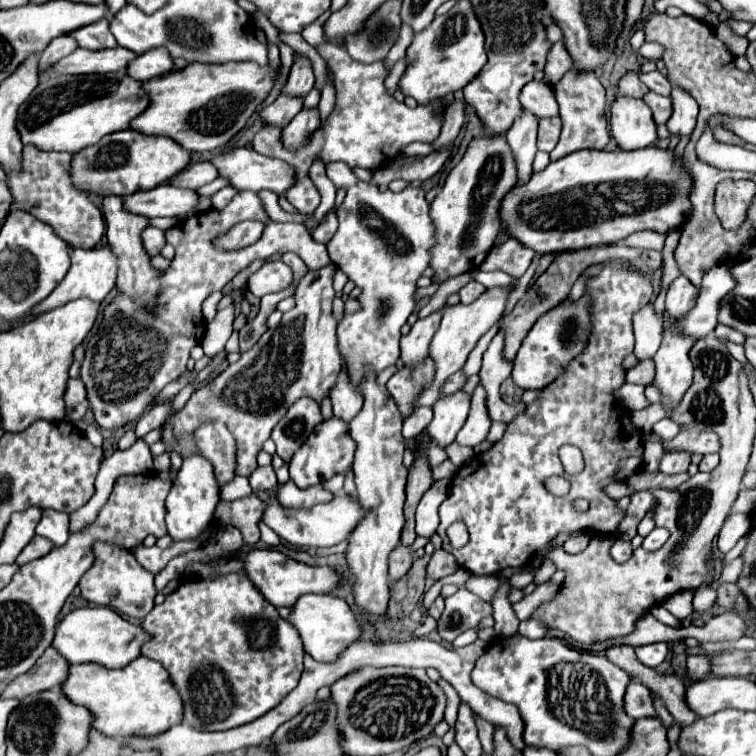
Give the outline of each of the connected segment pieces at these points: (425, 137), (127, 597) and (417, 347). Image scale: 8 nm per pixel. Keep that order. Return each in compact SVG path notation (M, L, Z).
M328 42L318 46L318 52L334 72L336 106L332 114L316 132L310 134L310 138L300 148L294 150L284 148L280 140L280 126L262 126L252 140L256 152L260 152L262 156L280 158L294 168L296 182L286 192L286 200L300 214L312 214L320 204L320 192L308 176L314 160L322 160L324 164L346 162L350 168L360 166L366 170L382 170L398 158L404 146L412 142L434 142L434 136L438 136L438 132L442 130L444 120L442 116L438 116L442 100L434 100L434 104L418 104L416 108L408 108L404 102L398 102L392 94L388 94L384 80L388 78L390 70L386 68L384 60L374 64L362 64L352 60L344 48L338 48Z
M98 542L94 546L94 554L98 560L80 580L82 596L92 604L114 608L130 618L144 618L154 606L154 596L156 596L154 574L144 570L128 550L118 546Z
M434 312L424 320L418 320L412 330L400 338L400 360L408 368L416 368L424 358L428 358L430 342L440 326L442 312Z

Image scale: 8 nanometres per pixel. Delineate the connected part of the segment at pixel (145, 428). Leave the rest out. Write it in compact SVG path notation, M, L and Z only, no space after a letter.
M170 404L166 406L154 406L150 412L146 412L134 426L134 432L138 438L142 438L144 434L148 434L150 430L154 428L160 428L168 416L168 410L170 410Z

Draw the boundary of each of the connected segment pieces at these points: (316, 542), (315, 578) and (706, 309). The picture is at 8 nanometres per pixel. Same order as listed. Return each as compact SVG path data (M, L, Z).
M336 496L332 502L316 504L314 508L286 508L278 504L278 500L270 498L264 504L262 522L270 526L288 544L306 546L306 548L326 548L326 546L340 544L352 532L352 528L358 524L362 516L364 510L358 508L358 500L348 496Z
M256 548L250 550L248 554L240 552L238 558L244 562L244 572L250 578L250 582L256 584L256 588L264 594L264 598L274 604L274 606L290 606L294 604L294 600L302 594L326 594L330 590L334 590L340 582L338 574L332 568L326 566L306 566L300 562L294 562L292 558L284 556L282 552L270 550L270 548Z
M722 264L708 270L702 278L702 290L696 306L680 324L682 334L694 338L704 338L706 334L712 334L718 324L718 304L722 296L726 296L726 292L734 290L736 284L738 282L734 282L734 276L730 276L730 266Z

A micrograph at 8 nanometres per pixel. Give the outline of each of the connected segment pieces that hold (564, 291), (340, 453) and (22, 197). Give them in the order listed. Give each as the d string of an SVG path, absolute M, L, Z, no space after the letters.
M612 244L612 246L598 246L598 248L582 248L582 250L576 250L576 252L562 252L556 256L556 260L550 264L550 268L532 284L528 286L526 294L516 302L516 306L512 308L510 314L506 314L502 320L500 320L500 330L506 328L506 352L502 352L502 356L506 356L506 360L514 360L518 348L520 348L520 342L524 340L524 336L528 334L528 330L534 326L534 322L550 312L552 308L556 308L570 292L570 288L574 286L574 282L580 278L580 274L590 268L592 264L600 264L602 260L608 260L608 258L626 258L626 260L632 260L632 262L640 262L640 250L636 248L628 248L624 244Z
M332 418L328 422L322 422L310 434L306 444L302 444L302 448L294 454L294 458L290 462L290 478L294 480L294 484L298 488L310 488L314 484L324 484L334 474L346 472L346 468L352 464L352 460L354 460L354 440L350 438L348 424L338 418Z
M24 146L24 168L22 172L6 172L8 188L16 200L12 208L28 210L38 220L50 224L54 232L66 240L72 248L94 248L104 234L104 220L98 206L88 196L76 190L70 182L70 158L68 152L42 152L36 146Z

